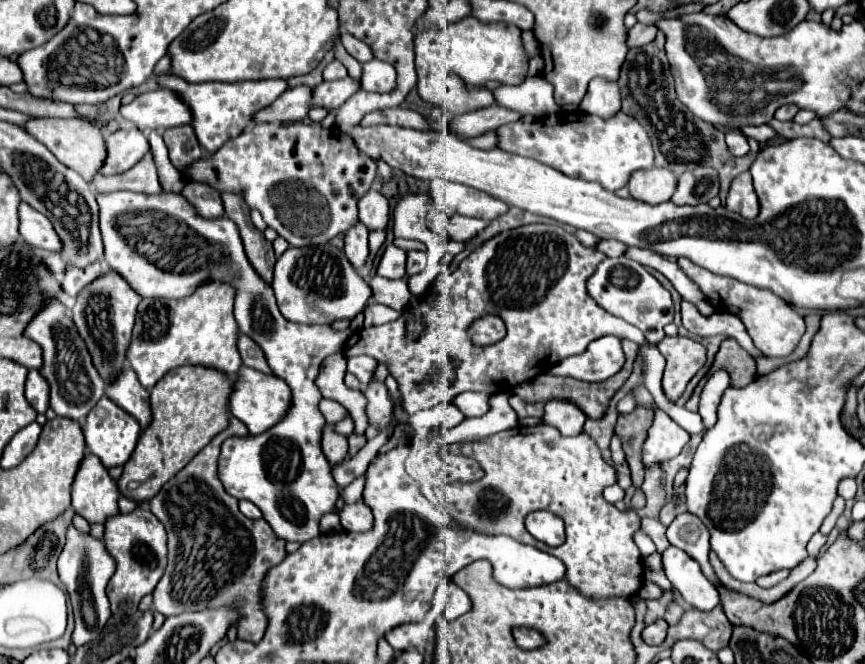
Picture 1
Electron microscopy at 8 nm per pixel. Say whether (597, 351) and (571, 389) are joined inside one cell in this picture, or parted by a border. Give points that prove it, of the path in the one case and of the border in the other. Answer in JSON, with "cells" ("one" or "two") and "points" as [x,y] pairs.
{"cells":"two","points":[[549,373],[554,376],[570,377],[584,382],[603,382],[617,374],[625,362],[621,339]]}

